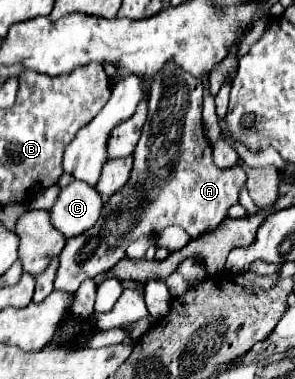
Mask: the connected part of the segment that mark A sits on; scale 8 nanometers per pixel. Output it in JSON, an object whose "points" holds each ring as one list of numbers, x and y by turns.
{"points":[[169,61,169,63,165,63,165,69,161,69,161,73,157,73,153,79,149,79,149,83,151,83,151,85,149,85,149,115,147,115,147,121,145,121,145,125,143,125,143,133,141,133,141,139,139,139,139,143,137,143,137,149,135,149,135,153,133,153,133,159,135,159,135,161,133,161,131,177,129,177,129,181,125,183,125,187,123,187,119,193,115,193,115,195,103,205,103,211,101,211,97,223,95,223,89,231,85,231,85,233,81,233,81,235,71,237,71,239,65,241,65,247,63,247,61,257,59,257,59,271,57,271,57,275,99,275,99,273,111,269,121,257,125,257,127,245,131,245,131,243,137,241,139,237,155,237,155,235,159,235,159,233,161,233,165,227,169,227,169,225,181,225,191,237,199,237,201,233,207,233,207,231,217,229,217,225,227,217,227,209,229,209,231,205,239,203,239,189,241,189,241,185,247,181,247,175,245,175,245,171,243,171,239,165,233,165,233,167,227,167,227,169,219,169,219,167,215,167,215,163,213,163,213,149,211,149,209,139,205,137,205,129,203,129,203,121,201,121,201,111,203,111,203,85,201,85,201,81,199,81,197,77,193,77,191,73,183,71,181,67,173,65,173,61]]}

